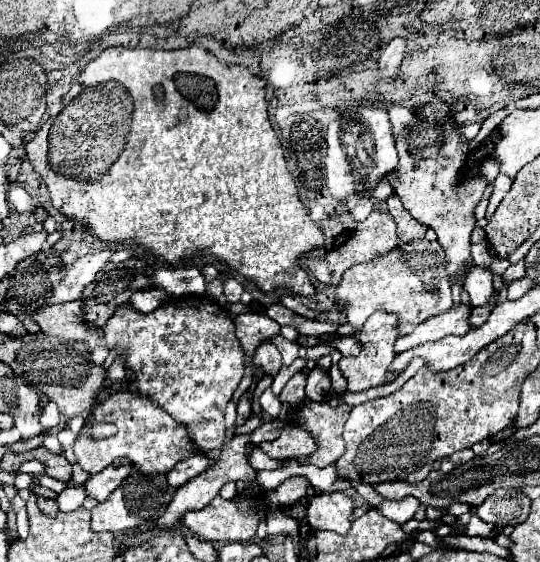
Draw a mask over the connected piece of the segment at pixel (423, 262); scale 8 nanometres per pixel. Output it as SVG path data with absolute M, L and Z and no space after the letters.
M415 239L395 247L385 255L377 255L367 263L359 263L347 269L343 273L341 283L335 287L335 307L337 311L345 313L349 325L355 327L355 333L351 333L349 337L353 337L361 347L363 343L359 335L363 323L377 309L395 313L399 317L397 323L399 335L409 335L419 323L427 321L429 317L449 311L453 299L451 299L451 285L447 277L443 277L443 265L445 265L445 253L439 241Z

